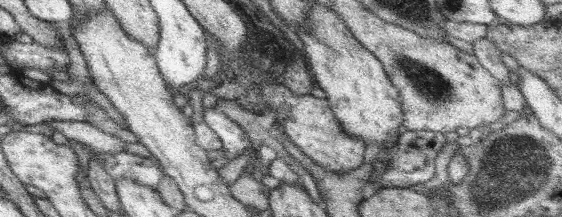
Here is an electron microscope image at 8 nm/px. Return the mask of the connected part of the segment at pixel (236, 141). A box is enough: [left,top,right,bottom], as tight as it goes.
[203,109,250,160]

